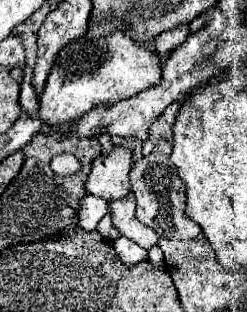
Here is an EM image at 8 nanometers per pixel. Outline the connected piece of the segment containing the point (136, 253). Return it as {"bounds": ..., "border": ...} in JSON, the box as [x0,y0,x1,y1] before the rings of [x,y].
{"bounds":[113,236,147,266],"border":[[[123,236],[113,240],[113,248],[119,252],[119,258],[125,266],[133,266],[147,258],[147,252],[141,246],[137,246],[135,242],[131,242],[129,238],[123,238]]]}

